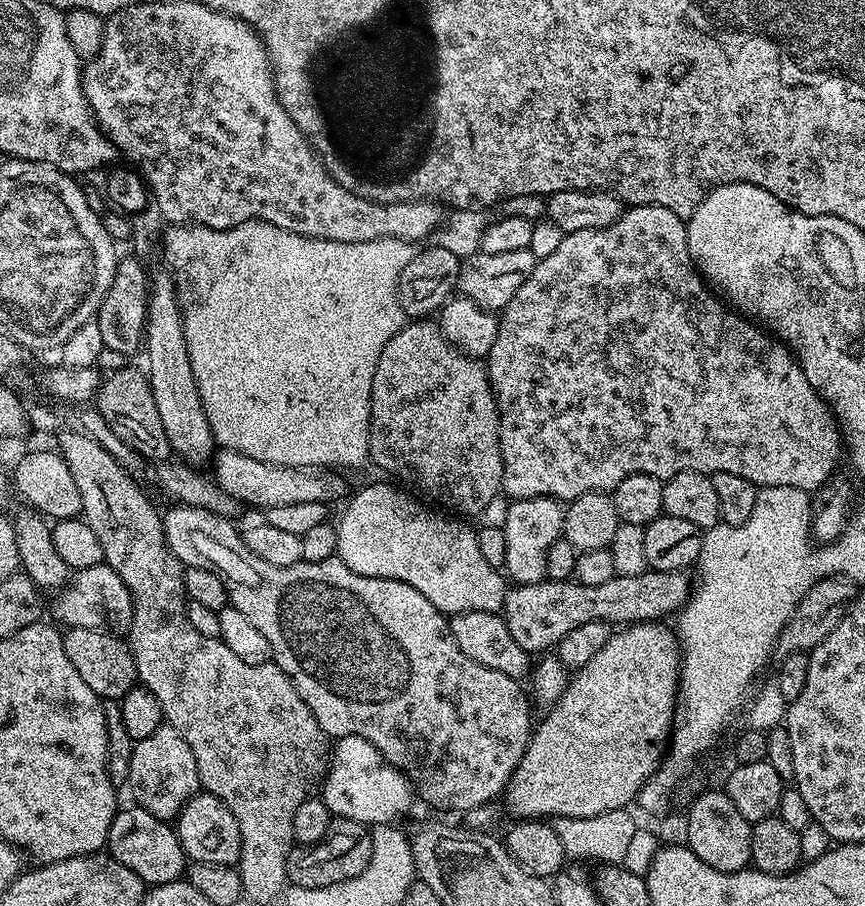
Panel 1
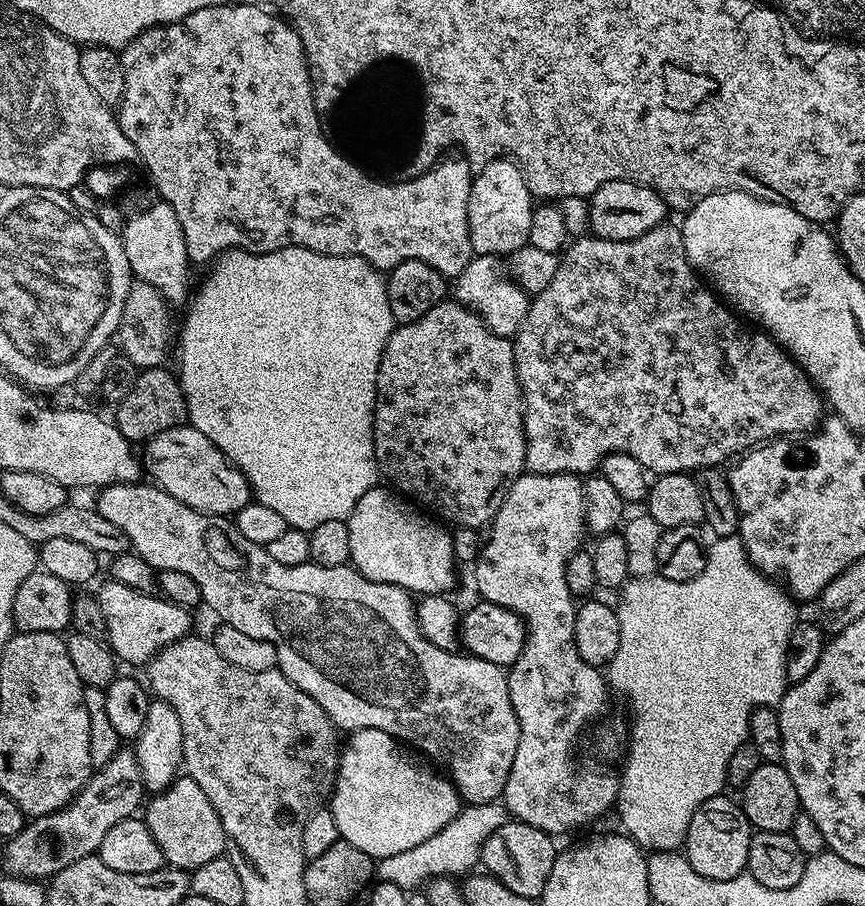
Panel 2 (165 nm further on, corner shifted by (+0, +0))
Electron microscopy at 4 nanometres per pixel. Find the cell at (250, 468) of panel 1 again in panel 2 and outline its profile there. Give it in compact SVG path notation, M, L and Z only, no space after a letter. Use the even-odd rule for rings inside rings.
M171 428L147 441L142 464L151 483L186 506L207 516L231 517L253 499L248 479L224 457L222 450L197 428Z

